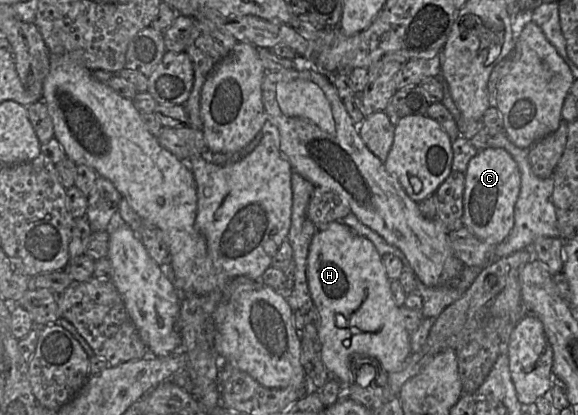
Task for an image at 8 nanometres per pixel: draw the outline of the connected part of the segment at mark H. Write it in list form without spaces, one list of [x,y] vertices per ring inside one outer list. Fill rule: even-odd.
[[[341,221],[329,223],[324,229],[316,231],[309,246],[307,259],[307,280],[314,306],[319,312],[317,342],[322,362],[331,375],[341,385],[355,382],[355,368],[362,362],[371,363],[387,373],[402,369],[411,355],[410,333],[401,323],[399,308],[393,300],[390,282],[382,258],[374,245],[365,237],[357,234]],[[337,314],[343,314],[348,327],[339,328],[335,324]]]

